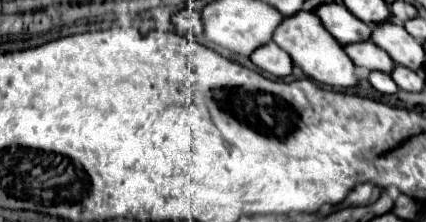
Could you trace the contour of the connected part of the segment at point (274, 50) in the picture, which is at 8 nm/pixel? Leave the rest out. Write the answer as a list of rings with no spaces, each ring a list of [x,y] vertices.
[[[273,41],[267,43],[265,47],[259,47],[257,51],[253,51],[251,61],[259,69],[263,69],[275,77],[287,77],[293,71],[293,59]]]

